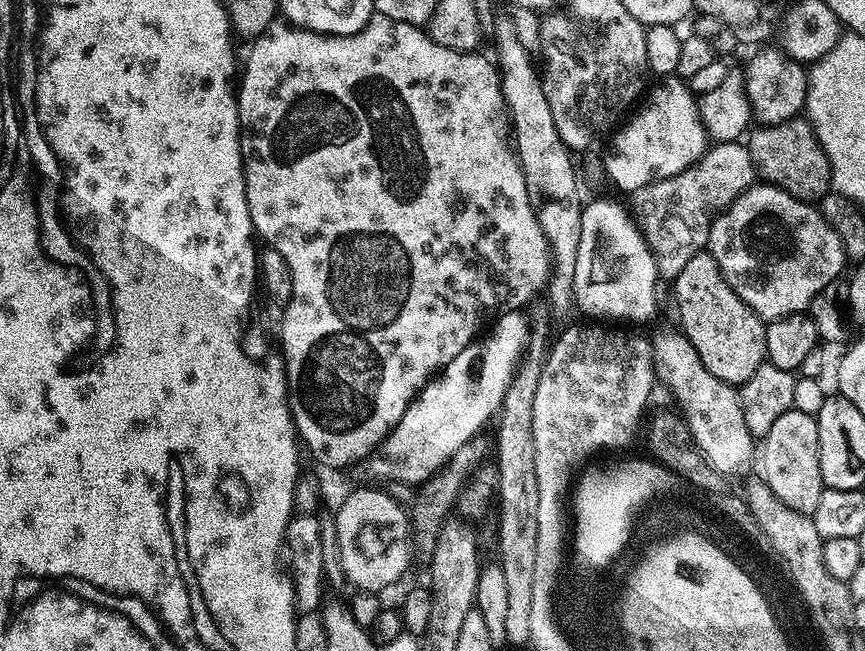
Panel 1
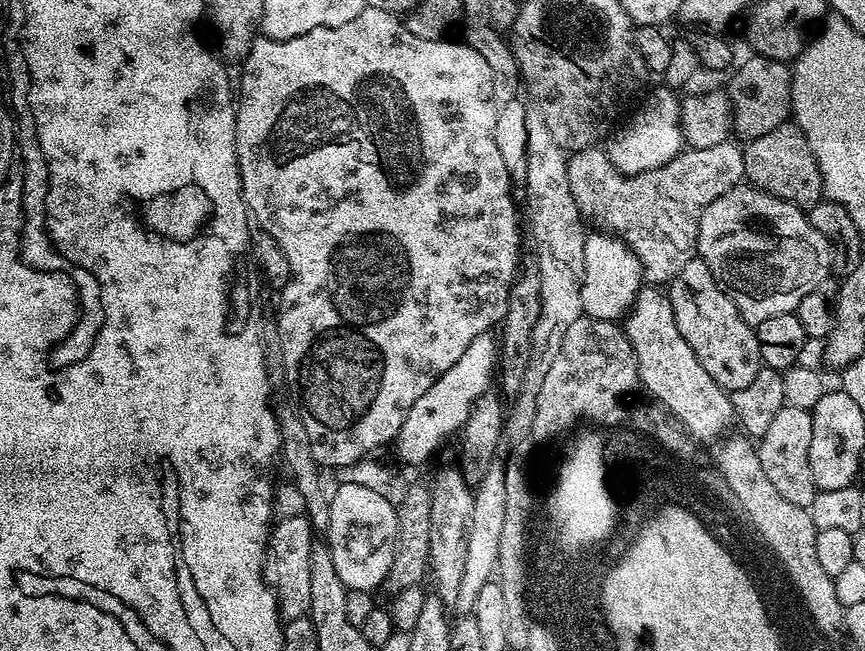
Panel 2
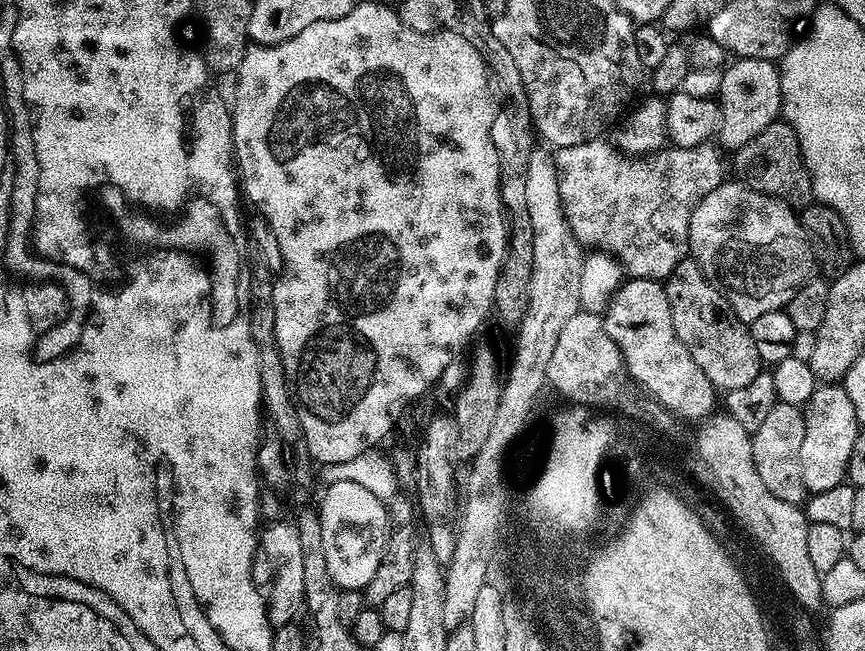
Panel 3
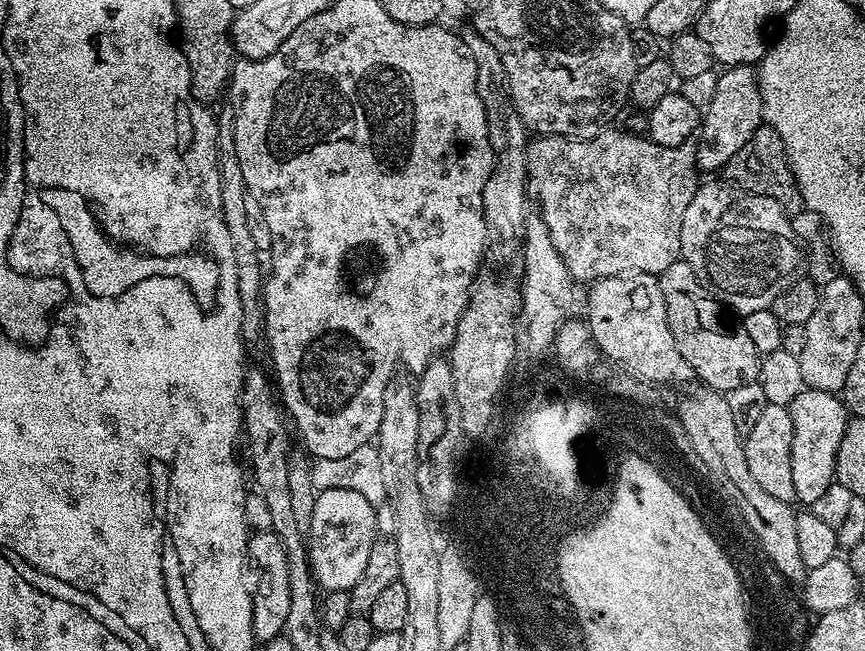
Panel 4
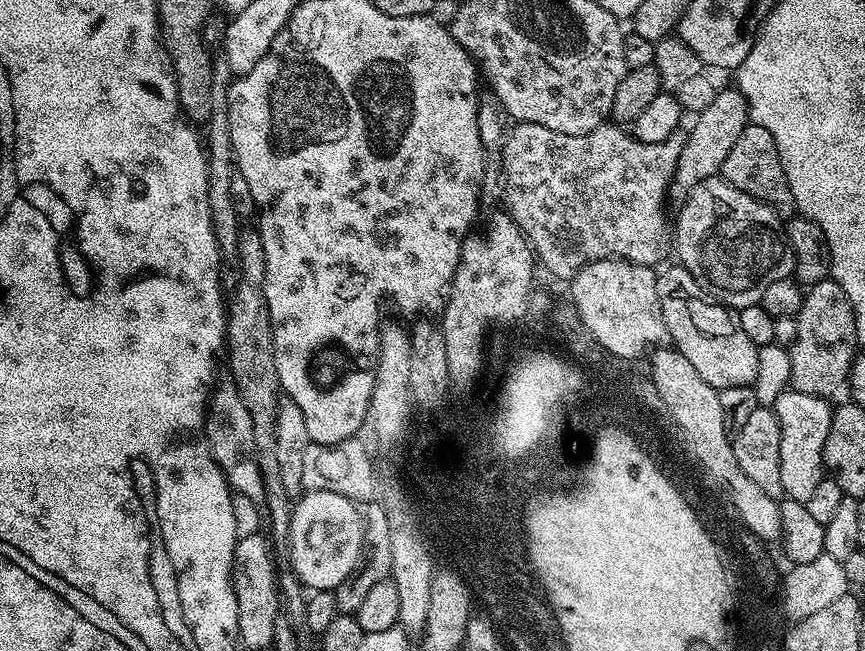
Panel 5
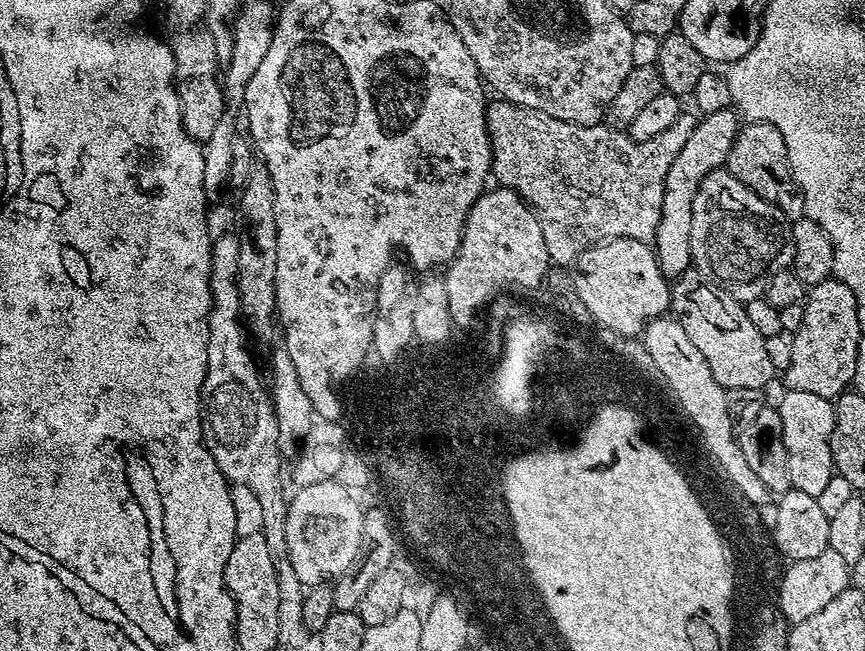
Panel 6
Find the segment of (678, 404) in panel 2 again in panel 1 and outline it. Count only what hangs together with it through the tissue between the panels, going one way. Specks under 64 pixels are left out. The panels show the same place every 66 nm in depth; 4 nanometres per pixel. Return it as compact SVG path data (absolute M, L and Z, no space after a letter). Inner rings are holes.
M664 328L650 336L652 345L652 369L656 379L668 387L668 392L680 403L678 412L688 423L693 441L705 458L720 474L736 472L754 456L754 438L746 430L746 418L742 418L739 391L733 385L722 382L702 366L702 358L690 346L679 330Z

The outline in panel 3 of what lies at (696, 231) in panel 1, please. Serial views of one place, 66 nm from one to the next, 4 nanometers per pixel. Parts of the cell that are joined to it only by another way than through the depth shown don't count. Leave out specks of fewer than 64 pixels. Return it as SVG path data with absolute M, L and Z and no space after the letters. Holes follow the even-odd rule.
M597 138L578 146L555 149L558 194L568 228L581 249L607 253L629 277L667 281L672 271L689 255L690 214L694 214L702 198L712 196L719 184L725 183L721 153L707 143L693 148L665 146L647 154L625 154L615 143L608 141L607 144L606 141Z

